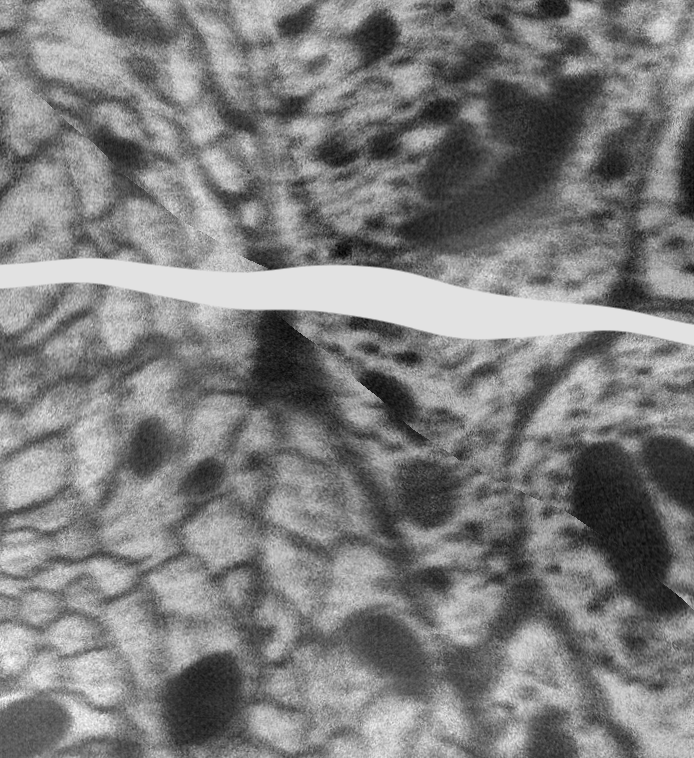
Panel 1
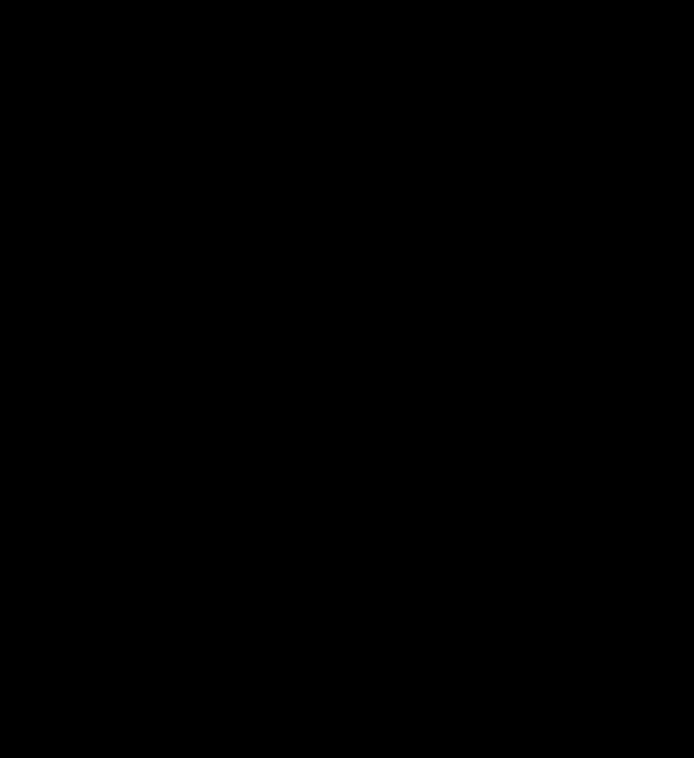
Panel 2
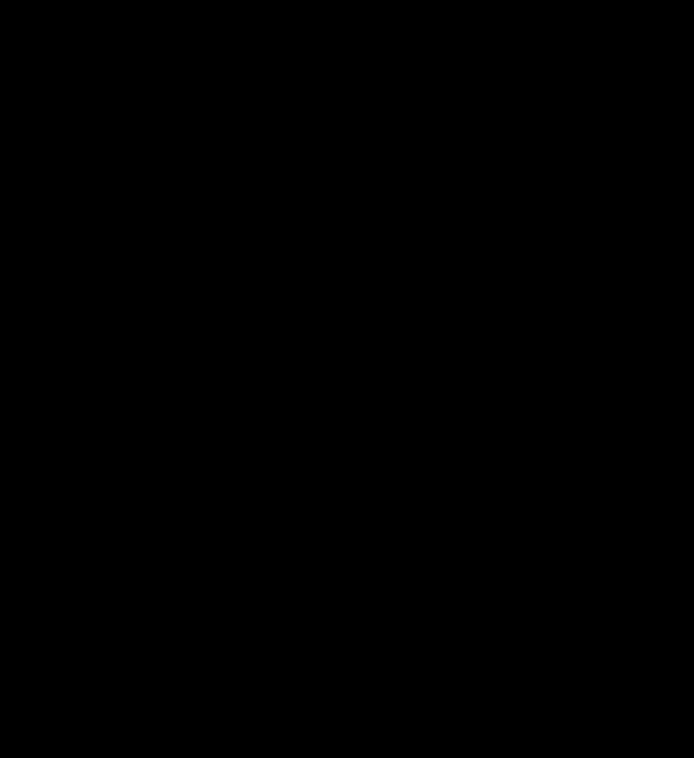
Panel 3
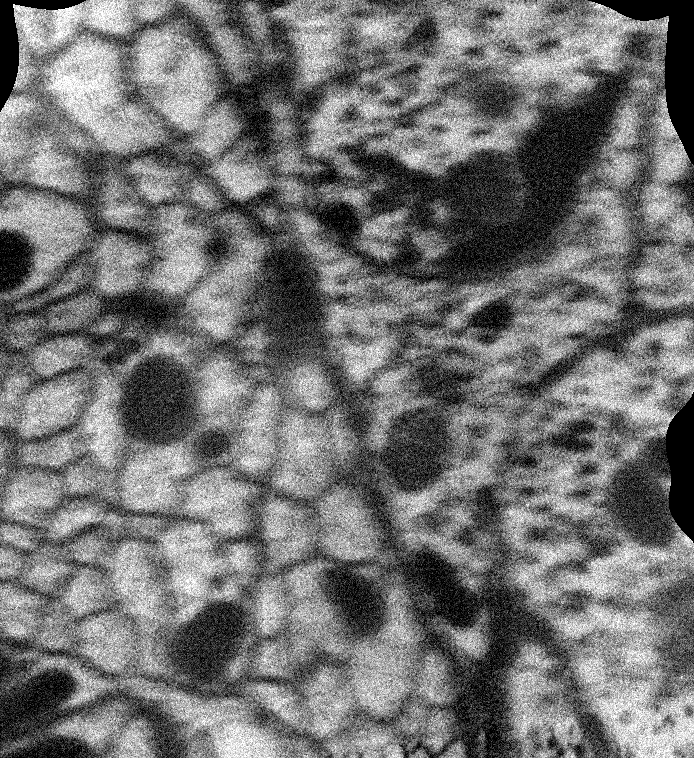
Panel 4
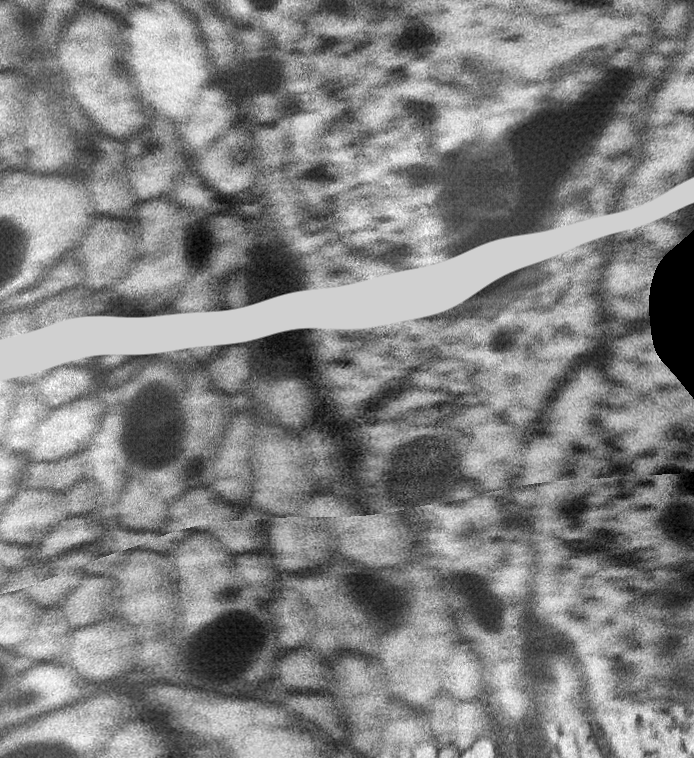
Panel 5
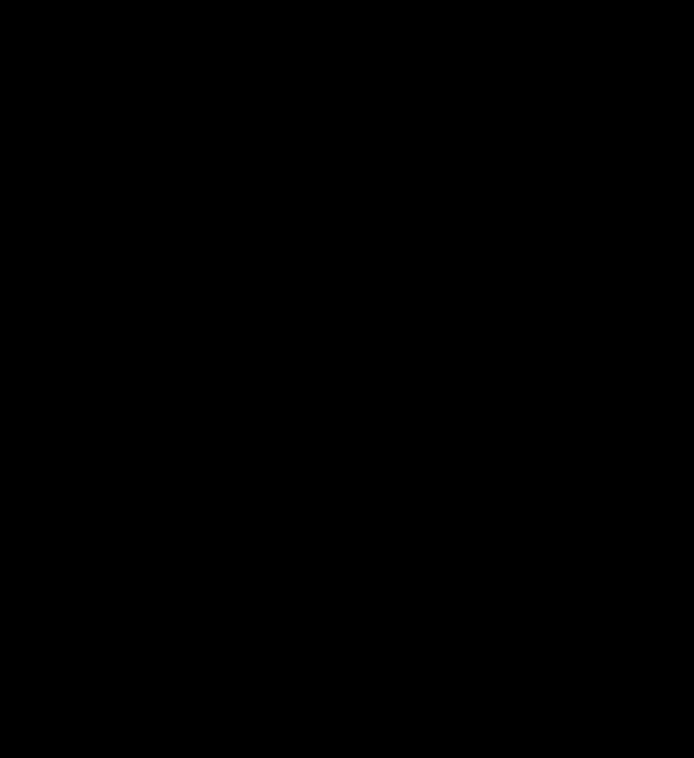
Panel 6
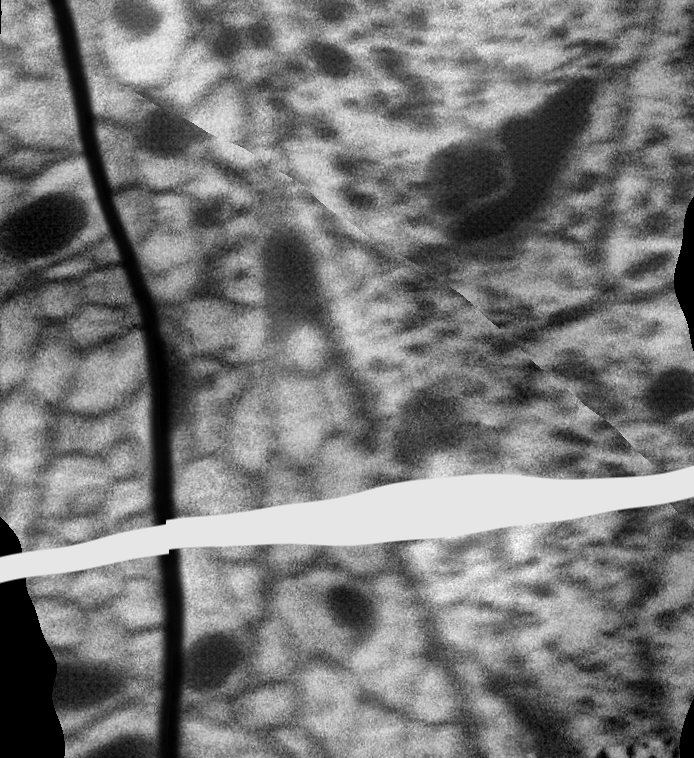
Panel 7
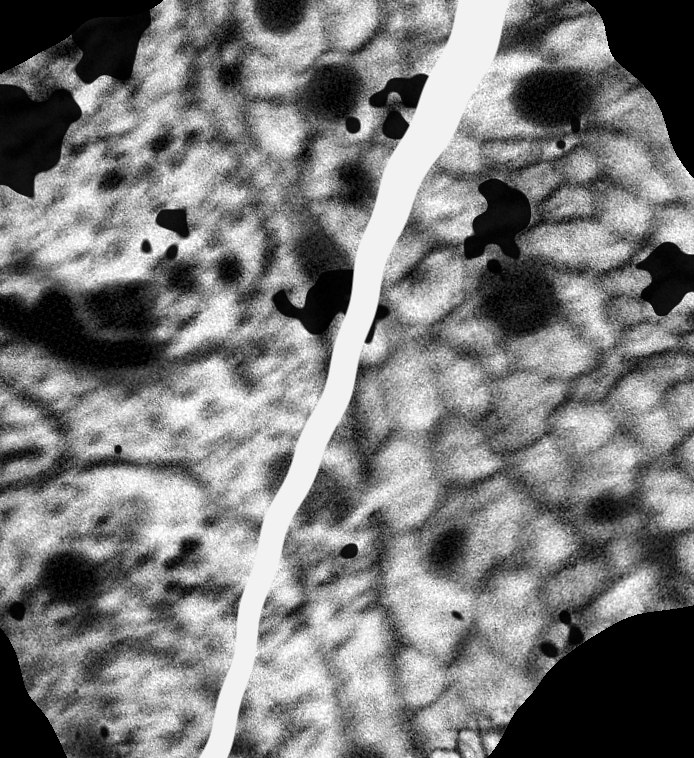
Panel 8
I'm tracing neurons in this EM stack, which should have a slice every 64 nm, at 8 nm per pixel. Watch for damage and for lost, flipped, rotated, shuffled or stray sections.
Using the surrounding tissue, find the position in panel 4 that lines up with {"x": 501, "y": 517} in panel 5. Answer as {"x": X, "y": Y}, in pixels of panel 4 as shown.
{"x": 466, "y": 502}

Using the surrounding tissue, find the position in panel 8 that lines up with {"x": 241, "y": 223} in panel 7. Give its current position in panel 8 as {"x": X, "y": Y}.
{"x": 334, "y": 200}

